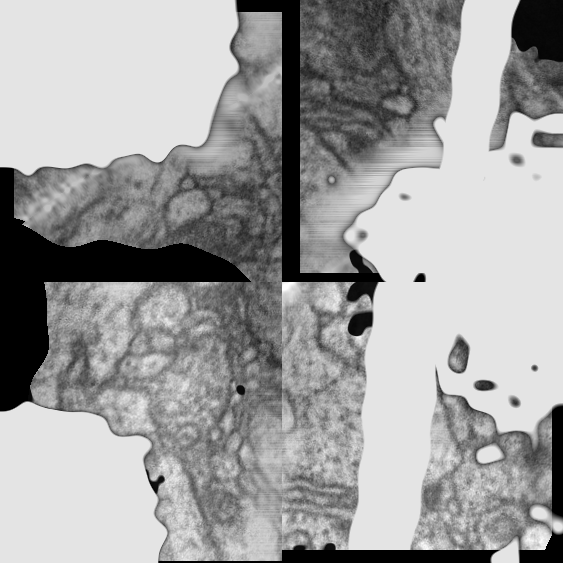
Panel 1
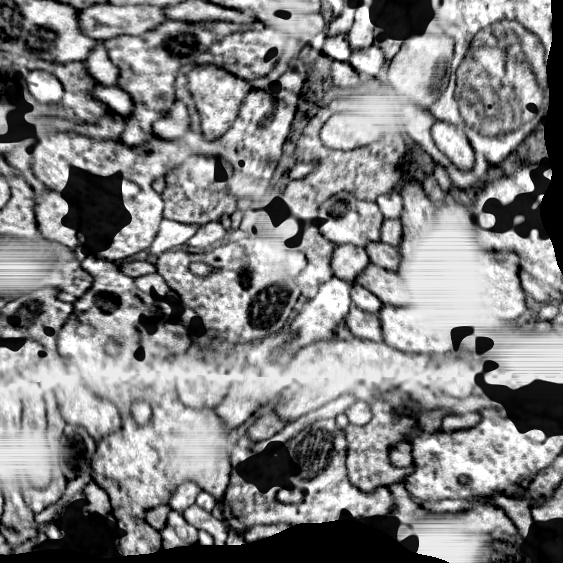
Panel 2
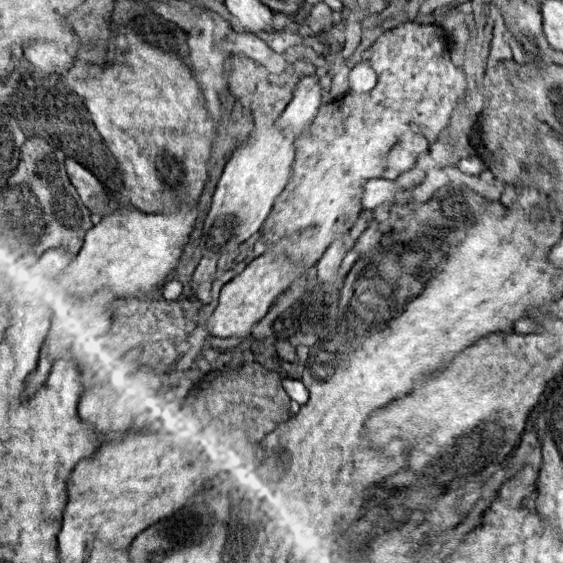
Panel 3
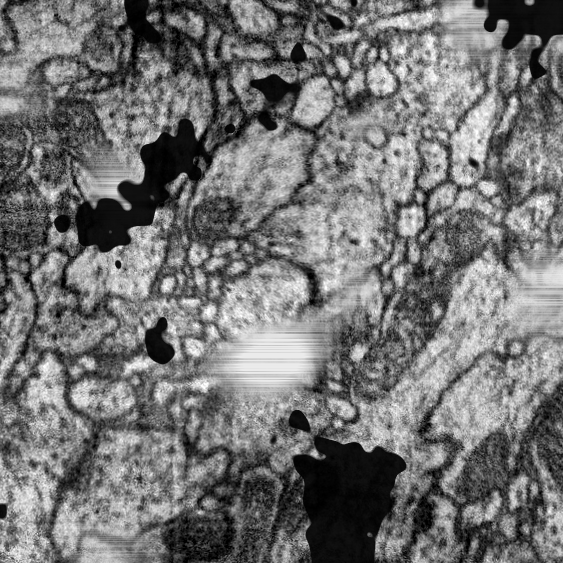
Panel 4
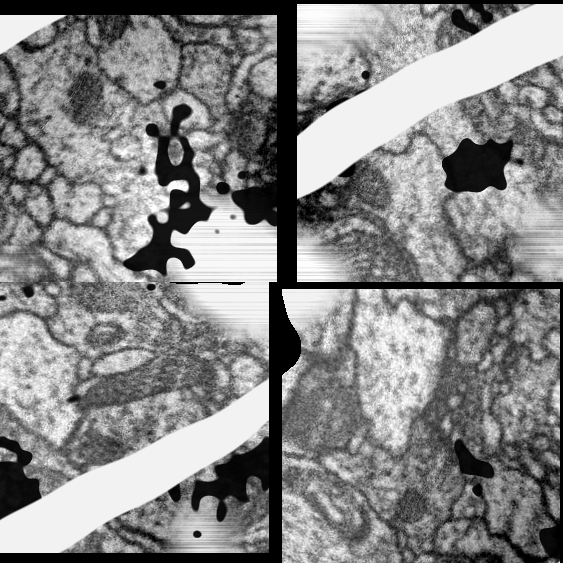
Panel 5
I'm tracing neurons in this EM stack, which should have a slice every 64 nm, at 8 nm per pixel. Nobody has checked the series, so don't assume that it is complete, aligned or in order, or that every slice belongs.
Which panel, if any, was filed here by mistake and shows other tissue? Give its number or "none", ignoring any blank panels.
2

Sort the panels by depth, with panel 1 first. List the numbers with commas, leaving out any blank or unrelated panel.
1, 3, 4, 5

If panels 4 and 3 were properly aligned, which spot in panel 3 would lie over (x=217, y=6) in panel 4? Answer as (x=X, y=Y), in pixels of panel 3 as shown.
(x=214, y=2)

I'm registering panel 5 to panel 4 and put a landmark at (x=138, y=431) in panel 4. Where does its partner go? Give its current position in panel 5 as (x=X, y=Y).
(x=437, y=360)

